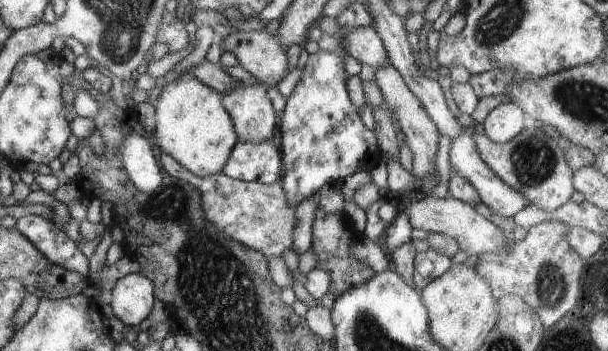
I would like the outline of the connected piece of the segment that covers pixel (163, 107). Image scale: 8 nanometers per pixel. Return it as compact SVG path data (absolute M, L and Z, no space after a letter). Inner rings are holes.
M182 74L163 87L155 107L154 139L162 152L170 154L195 176L220 173L238 138L222 96L192 74Z

